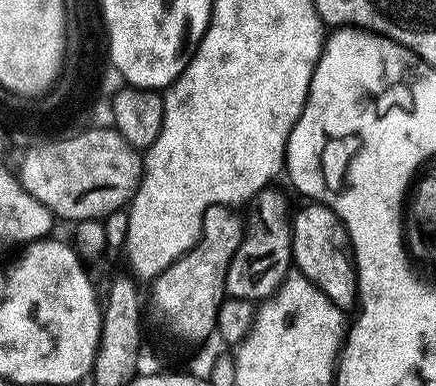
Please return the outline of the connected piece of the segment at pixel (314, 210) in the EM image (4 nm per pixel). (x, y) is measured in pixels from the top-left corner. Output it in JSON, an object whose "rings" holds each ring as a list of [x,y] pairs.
{"rings":[[[306,203],[302,210],[292,217],[294,227],[293,264],[297,272],[309,279],[331,303],[340,310],[355,308],[358,301],[358,274],[350,247],[350,236],[344,222],[327,205]]]}

